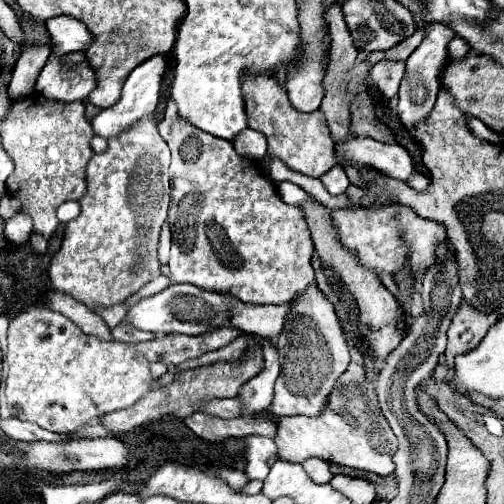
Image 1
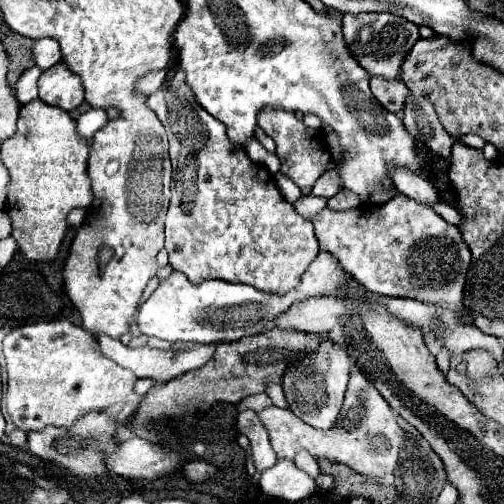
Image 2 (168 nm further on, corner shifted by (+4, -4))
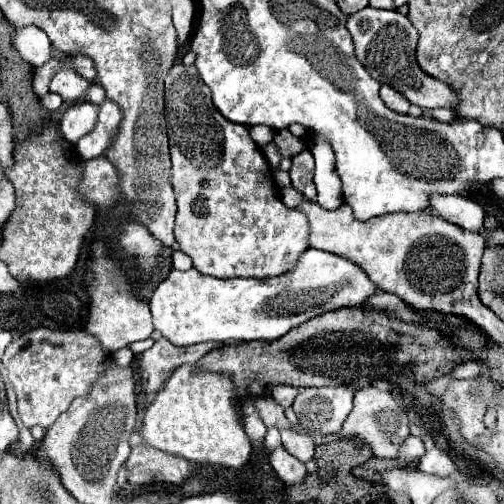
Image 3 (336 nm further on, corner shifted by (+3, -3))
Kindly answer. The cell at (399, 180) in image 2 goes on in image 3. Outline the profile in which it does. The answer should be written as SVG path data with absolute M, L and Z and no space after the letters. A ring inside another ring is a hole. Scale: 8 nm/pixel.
M435 194L431 198L431 208L447 222L453 222L469 232L481 232L485 210L465 196L439 196Z

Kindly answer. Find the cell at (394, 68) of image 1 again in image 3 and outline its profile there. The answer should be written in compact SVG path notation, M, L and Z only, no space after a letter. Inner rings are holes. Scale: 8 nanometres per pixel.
M387 84L381 86L381 100L383 100L391 110L403 112L403 114L407 114L407 112L409 112L409 106L411 106L411 104L407 102L407 98L405 98L401 92L393 90L393 88L387 86Z

